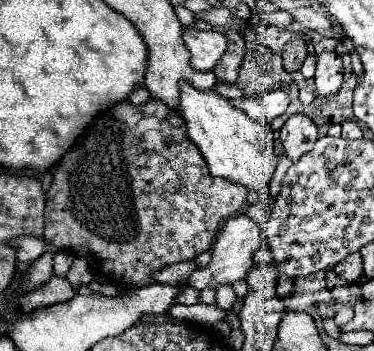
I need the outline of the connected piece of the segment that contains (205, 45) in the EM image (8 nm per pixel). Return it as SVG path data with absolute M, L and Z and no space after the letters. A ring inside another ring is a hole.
M183 31L183 41L191 51L191 69L211 71L227 51L227 39L219 31Z

